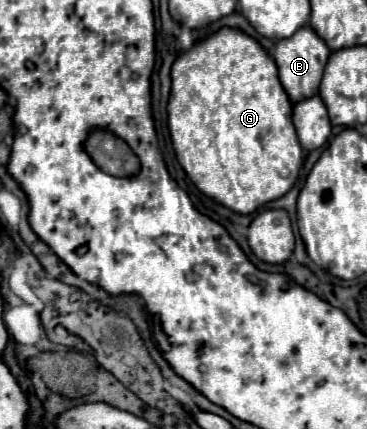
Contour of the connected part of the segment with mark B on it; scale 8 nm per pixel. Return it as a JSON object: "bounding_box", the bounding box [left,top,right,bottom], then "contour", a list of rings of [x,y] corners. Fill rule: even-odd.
{"bounding_box":[273,25,331,103],"contour":[[[309,25],[295,31],[295,35],[291,35],[291,39],[281,39],[275,45],[273,59],[279,67],[279,79],[293,103],[301,101],[305,97],[311,97],[319,91],[319,81],[323,77],[323,67],[327,63],[329,53],[331,53],[329,47],[323,43],[323,39]]]}

